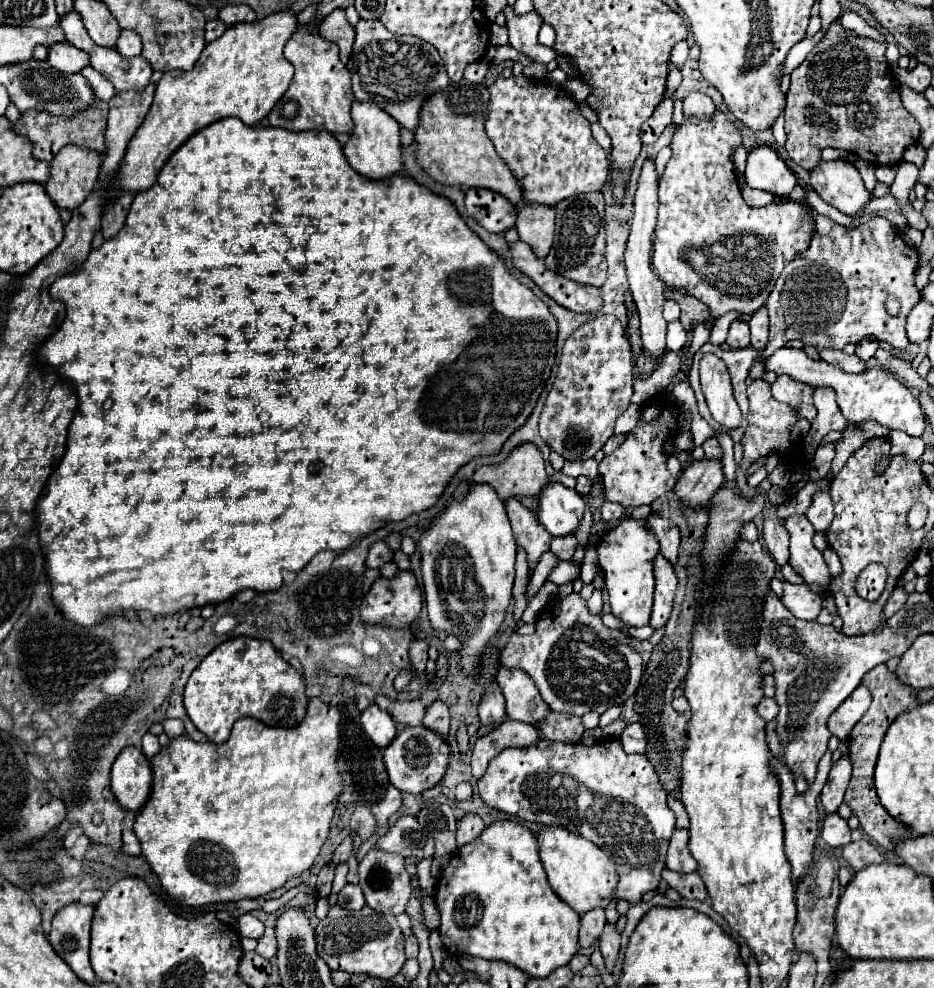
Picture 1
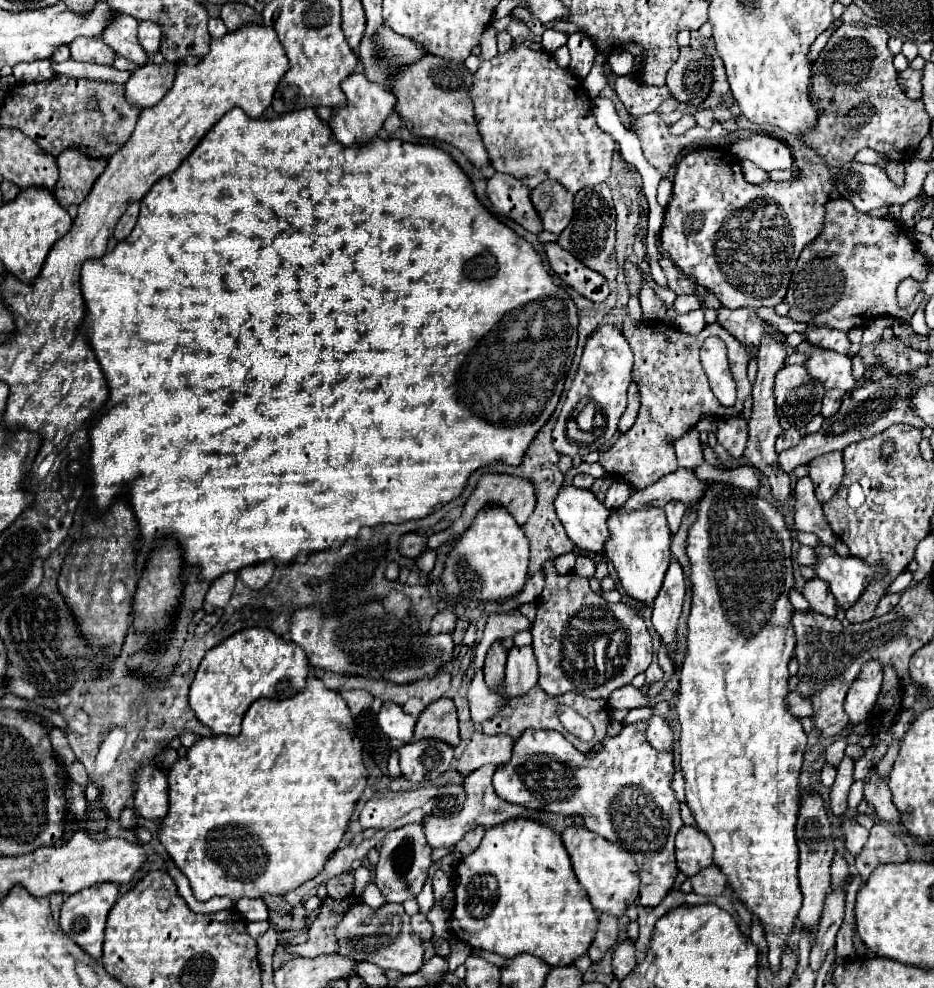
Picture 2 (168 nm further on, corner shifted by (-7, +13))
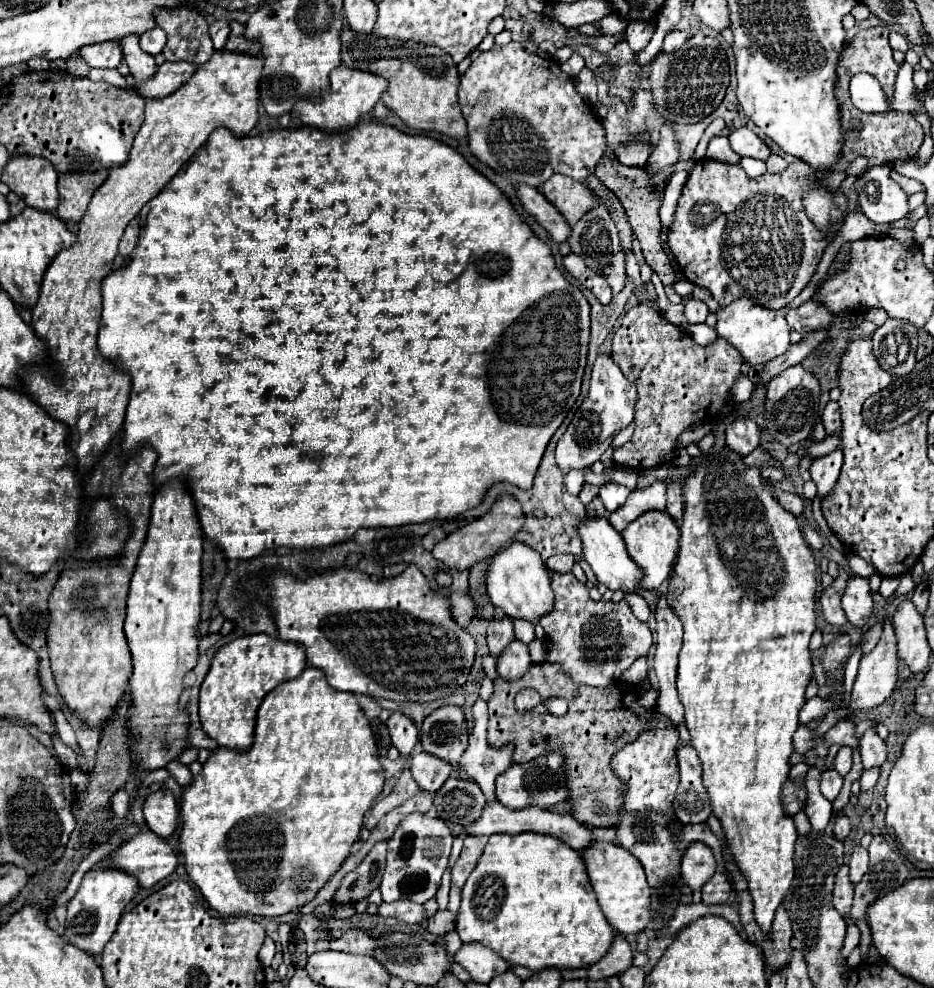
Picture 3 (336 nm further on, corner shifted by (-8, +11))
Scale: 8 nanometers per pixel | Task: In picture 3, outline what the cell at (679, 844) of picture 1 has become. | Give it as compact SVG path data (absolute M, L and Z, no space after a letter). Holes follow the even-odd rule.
M694 842L684 850L680 876L684 884L688 884L692 890L700 890L702 884L706 884L706 880L710 880L714 872L716 872L716 860L706 844Z

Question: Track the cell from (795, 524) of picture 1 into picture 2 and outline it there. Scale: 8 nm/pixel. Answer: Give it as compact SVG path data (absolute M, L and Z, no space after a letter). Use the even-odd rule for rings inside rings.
M823 544L817 546L815 552L819 556L815 572L819 578L829 582L831 592L843 610L849 610L859 600L865 588L865 580L871 582L875 574L883 574L883 566L871 568L867 562L857 560L853 556L841 558L835 554L833 548Z

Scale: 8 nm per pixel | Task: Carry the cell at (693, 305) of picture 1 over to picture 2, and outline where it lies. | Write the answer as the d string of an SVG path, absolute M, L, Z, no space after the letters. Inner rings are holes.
M659 258L659 264L661 264L661 268L669 280L669 288L675 294L695 294L695 284L681 270L677 270L677 266L671 260Z

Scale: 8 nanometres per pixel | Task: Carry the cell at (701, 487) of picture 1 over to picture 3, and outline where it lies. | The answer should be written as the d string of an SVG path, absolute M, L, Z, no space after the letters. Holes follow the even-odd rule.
M656 482L646 490L632 490L630 500L626 500L622 508L610 514L610 524L614 524L618 532L622 532L628 522L636 520L642 512L650 512L650 510L666 510L666 484L664 482Z

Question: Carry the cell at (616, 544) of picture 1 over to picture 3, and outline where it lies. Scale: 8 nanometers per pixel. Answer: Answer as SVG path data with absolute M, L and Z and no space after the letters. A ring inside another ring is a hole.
M658 510L646 512L646 516L640 516L632 524L628 524L626 532L622 532L622 536L624 536L630 558L644 572L644 576L640 578L640 586L646 590L656 590L668 578L672 562L676 560L678 540L680 540L680 530L678 530L676 522L666 512L658 512Z

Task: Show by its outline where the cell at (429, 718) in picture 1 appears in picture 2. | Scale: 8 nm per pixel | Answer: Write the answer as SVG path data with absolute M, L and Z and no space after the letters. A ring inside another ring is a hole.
M439 698L437 702L429 704L417 720L415 726L415 740L441 740L449 746L457 746L459 740L459 726L457 726L457 712L451 698Z

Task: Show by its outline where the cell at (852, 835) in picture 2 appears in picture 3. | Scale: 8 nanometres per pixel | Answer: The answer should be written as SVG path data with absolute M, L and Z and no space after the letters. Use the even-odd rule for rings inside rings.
M854 846L854 852L850 856L850 880L854 884L858 884L862 880L862 876L866 874L868 870L868 850L864 846Z

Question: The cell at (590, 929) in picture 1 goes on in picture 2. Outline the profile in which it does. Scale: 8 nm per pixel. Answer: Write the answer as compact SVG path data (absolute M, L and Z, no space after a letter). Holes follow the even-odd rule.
M599 914L599 928L597 928L597 936L589 948L589 958L591 962L599 962L603 958L605 952L609 952L619 938L619 924L617 918L611 918L609 914Z

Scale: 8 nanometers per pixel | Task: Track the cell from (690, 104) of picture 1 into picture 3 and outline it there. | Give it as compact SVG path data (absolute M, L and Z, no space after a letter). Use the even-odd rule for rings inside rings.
M714 136L710 140L708 150L706 150L706 158L714 158L718 162L728 162L728 164L738 164L740 162L740 156L736 152L732 152L726 136Z

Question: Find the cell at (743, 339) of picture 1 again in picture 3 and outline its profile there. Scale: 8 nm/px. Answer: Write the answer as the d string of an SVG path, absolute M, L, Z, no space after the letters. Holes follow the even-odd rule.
M736 300L734 304L728 304L724 308L720 308L716 312L718 316L718 324L716 324L716 332L718 336L722 336L724 340L728 340L750 366L756 364L766 364L772 358L784 354L790 346L790 332L792 328L786 324L784 318L784 310L768 310L762 308L758 304L754 304L752 300Z

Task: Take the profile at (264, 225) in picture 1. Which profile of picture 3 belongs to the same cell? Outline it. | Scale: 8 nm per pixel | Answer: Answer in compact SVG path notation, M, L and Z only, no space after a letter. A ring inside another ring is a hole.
M362 120L358 128L352 128L342 136L322 132L314 126L300 126L300 128L272 128L256 136L238 138L228 128L216 128L210 134L208 142L178 170L178 174L168 182L168 186L164 186L162 192L154 196L140 210L140 218L142 218L142 236L134 250L134 256L130 256L130 260L122 268L112 270L102 280L100 354L132 376L130 404L126 408L126 418L122 428L124 434L120 442L122 456L130 458L140 446L150 444L158 454L152 474L154 486L162 488L166 482L180 478L194 498L204 538L214 542L228 560L230 558L248 560L262 552L278 548L296 548L296 550L326 548L350 540L360 528L384 528L384 526L394 528L402 524L428 522L434 518L438 520L454 518L466 512L468 508L478 506L480 500L484 498L484 492L494 482L510 482L524 490L530 488L548 440L558 430L564 416L568 414L568 410L572 408L572 404L580 394L582 374L586 368L588 342L590 342L590 304L580 292L580 288L570 288L564 274L556 268L550 246L546 246L540 238L532 234L532 230L514 212L508 198L490 180L486 180L480 172L476 172L460 152L456 152L454 148L450 148L440 140L428 136L410 136L376 120Z

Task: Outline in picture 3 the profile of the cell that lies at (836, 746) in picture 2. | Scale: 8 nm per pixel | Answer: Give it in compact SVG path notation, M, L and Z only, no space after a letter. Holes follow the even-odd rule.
M874 767L870 770L864 770L859 779L859 783L861 787L866 787L866 791L861 792L867 792L868 790L872 789L877 783L879 774L879 767Z

